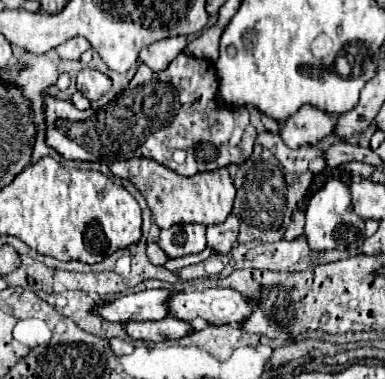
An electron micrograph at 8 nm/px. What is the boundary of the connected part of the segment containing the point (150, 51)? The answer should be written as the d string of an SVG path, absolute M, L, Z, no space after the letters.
M175 36L175 38L165 38L155 44L149 44L141 50L139 60L147 64L151 70L161 72L165 70L183 50L187 48L187 38L185 36Z

